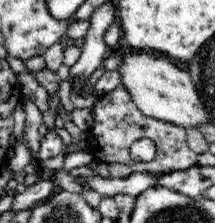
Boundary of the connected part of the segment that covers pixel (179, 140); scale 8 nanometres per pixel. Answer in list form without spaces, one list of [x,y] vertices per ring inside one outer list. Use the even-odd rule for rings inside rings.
[[[119,85],[115,90],[100,96],[92,109],[95,124],[90,130],[91,139],[98,147],[98,158],[109,163],[127,165],[135,172],[147,171],[149,173],[169,174],[175,171],[187,170],[197,166],[197,154],[185,141],[186,130],[161,120],[145,116],[133,103],[125,86]],[[149,138],[157,146],[157,156],[151,162],[135,162],[129,155],[131,144],[137,140]]]

